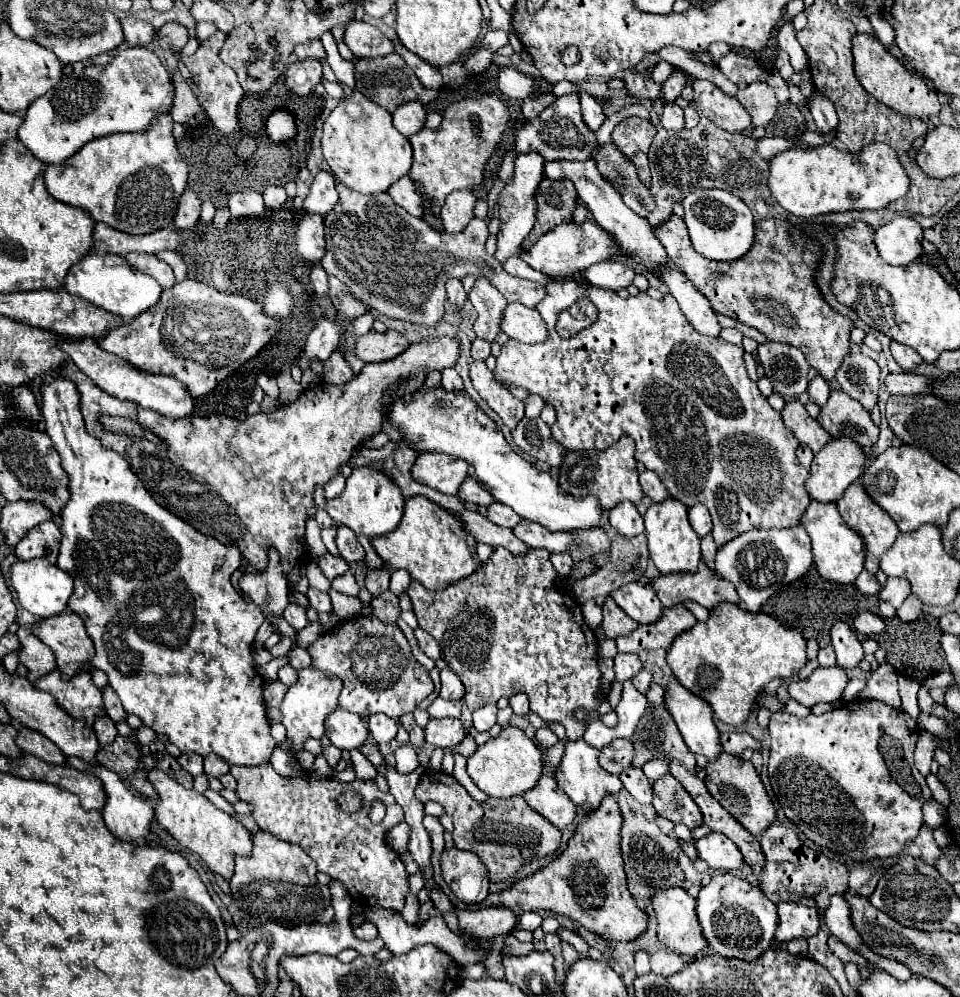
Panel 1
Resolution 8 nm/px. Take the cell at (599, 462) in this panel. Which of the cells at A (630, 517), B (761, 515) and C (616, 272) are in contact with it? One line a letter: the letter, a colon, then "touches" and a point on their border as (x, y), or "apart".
A: touches (622, 502)
B: touches (610, 446)
C: apart

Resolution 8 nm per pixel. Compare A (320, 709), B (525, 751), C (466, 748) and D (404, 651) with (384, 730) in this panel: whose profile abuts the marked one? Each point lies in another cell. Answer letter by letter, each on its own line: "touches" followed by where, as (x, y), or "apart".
A: apart
B: apart
C: apart
D: touches (383, 714)

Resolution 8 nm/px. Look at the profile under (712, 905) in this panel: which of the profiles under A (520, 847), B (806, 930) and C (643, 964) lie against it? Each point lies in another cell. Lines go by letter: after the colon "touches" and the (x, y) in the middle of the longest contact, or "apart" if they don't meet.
A: apart
B: touches (777, 923)
C: apart

